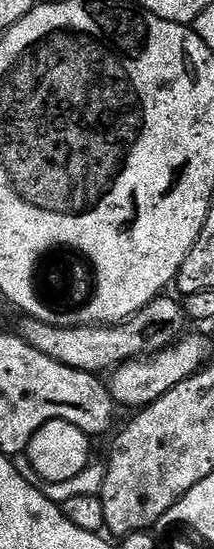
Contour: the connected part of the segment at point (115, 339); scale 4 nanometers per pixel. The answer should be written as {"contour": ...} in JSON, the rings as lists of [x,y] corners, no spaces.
{"contour":[[[158,297],[152,299],[139,314],[123,323],[112,325],[92,325],[93,327],[56,327],[45,323],[44,318],[26,318],[19,328],[22,339],[27,340],[39,353],[47,353],[51,361],[59,361],[71,369],[91,371],[94,373],[112,372],[123,363],[148,356],[154,351],[172,347],[178,339],[186,334],[187,316],[185,308],[173,299]]]}

